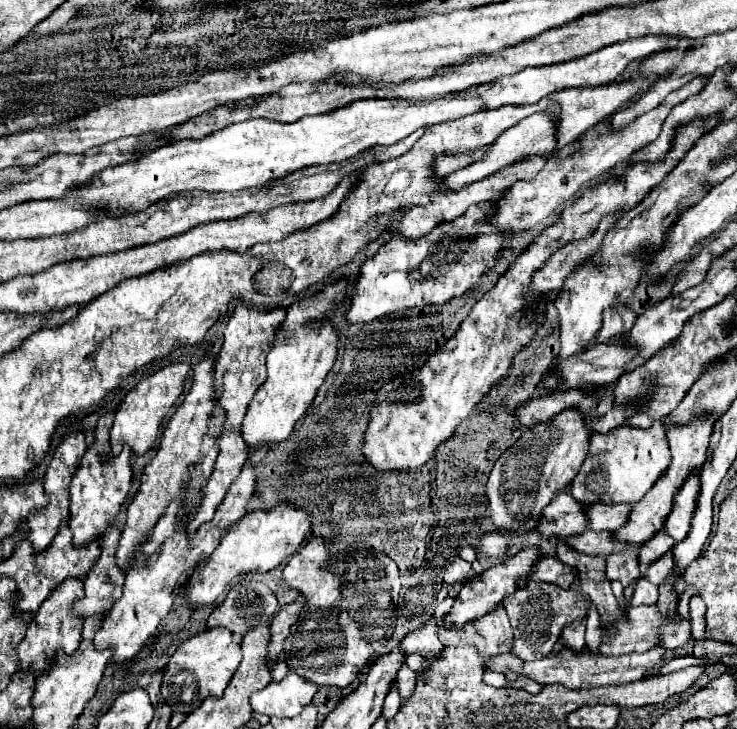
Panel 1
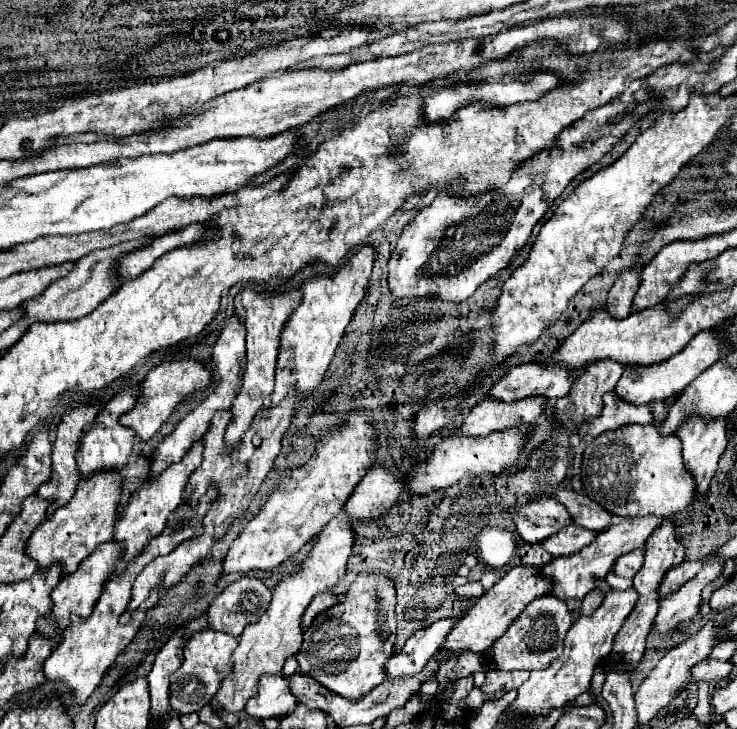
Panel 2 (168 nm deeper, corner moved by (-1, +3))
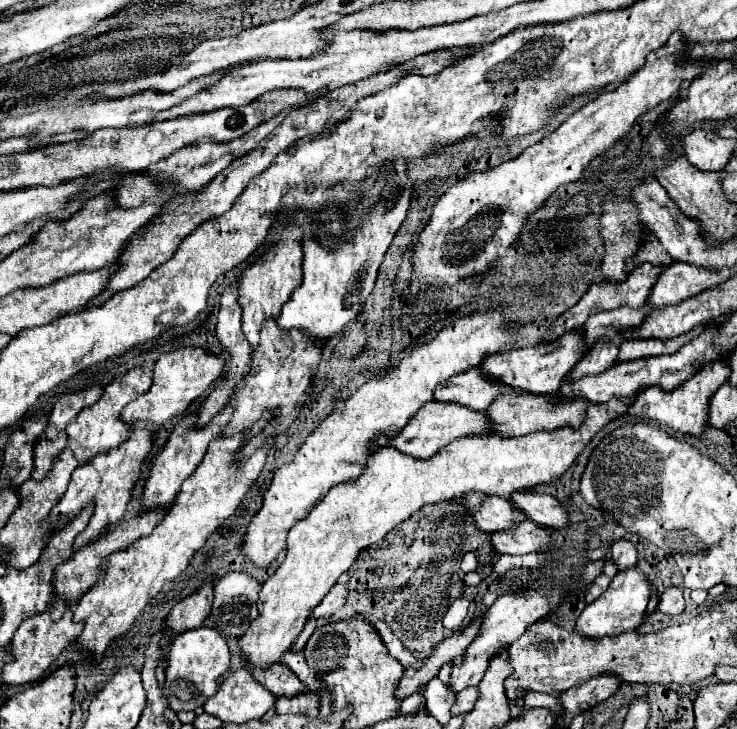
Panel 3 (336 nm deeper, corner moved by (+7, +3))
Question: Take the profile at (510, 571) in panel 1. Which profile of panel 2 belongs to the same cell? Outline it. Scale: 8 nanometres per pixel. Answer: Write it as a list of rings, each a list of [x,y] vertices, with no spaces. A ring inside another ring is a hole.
[[[461,615],[453,619],[441,619],[441,621],[435,621],[431,627],[417,631],[407,641],[403,651],[399,651],[387,661],[387,677],[395,679],[395,677],[407,677],[407,675],[419,673],[427,665],[427,661],[437,653],[441,641],[447,637],[451,627],[459,619]]]

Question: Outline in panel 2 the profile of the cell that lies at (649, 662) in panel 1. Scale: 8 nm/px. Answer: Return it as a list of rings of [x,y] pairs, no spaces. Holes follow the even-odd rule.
[[[489,671],[485,677],[485,683],[481,685],[481,691],[487,695],[493,695],[495,691],[511,691],[511,689],[519,689],[519,685],[523,685],[523,681],[529,677],[529,671]]]

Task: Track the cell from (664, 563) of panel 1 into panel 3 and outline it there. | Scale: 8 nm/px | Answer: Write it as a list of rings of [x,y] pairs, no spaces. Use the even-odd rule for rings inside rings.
[[[667,587],[663,593],[661,593],[661,599],[659,599],[659,611],[661,613],[667,613],[667,615],[679,615],[685,607],[685,600],[683,598],[683,590],[678,587]]]

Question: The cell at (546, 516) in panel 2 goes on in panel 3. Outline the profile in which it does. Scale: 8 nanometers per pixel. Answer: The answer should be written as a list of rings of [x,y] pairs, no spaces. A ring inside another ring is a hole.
[[[467,493],[461,501],[473,513],[475,523],[489,535],[495,531],[513,529],[519,523],[527,521],[527,515],[509,499],[489,497],[487,493]]]

